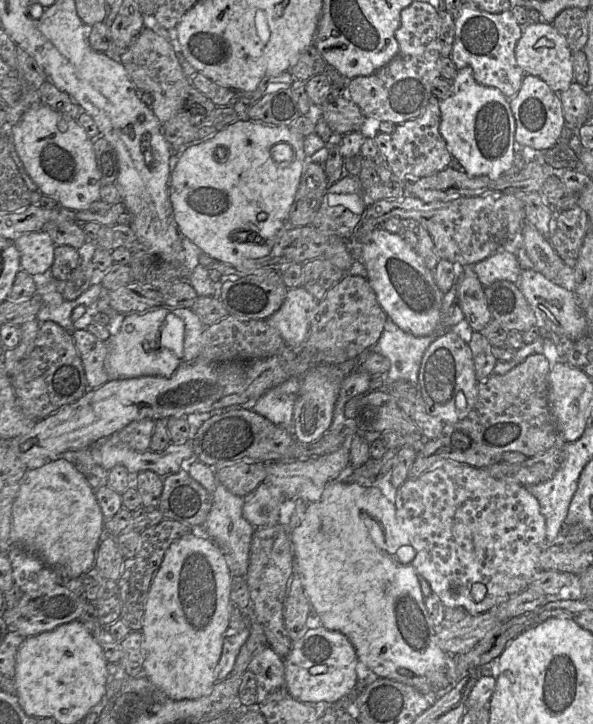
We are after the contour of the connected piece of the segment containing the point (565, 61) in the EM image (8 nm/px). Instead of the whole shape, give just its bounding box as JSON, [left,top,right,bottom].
[515,22,574,93]

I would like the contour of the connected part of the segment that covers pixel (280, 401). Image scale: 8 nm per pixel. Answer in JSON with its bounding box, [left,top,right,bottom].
[253,377,300,432]

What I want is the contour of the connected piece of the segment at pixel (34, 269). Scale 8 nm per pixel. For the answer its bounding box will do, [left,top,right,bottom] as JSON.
[14,230,55,276]

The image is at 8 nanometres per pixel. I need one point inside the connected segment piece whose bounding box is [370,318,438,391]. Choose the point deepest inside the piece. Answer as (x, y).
(405, 351)

